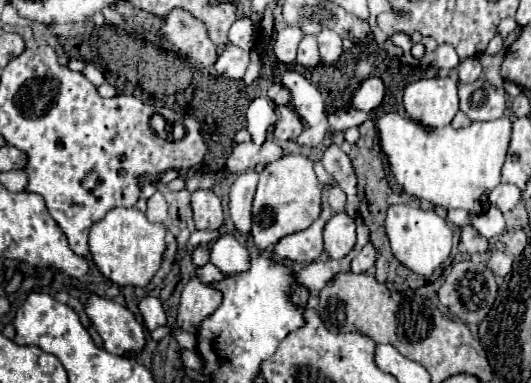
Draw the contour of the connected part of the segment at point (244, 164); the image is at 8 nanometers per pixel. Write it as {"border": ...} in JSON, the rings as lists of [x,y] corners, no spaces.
{"border":[[[266,140],[262,146],[256,146],[254,142],[246,142],[246,144],[234,146],[234,150],[226,162],[226,168],[228,168],[228,172],[236,174],[236,172],[242,172],[248,168],[256,168],[258,164],[266,166],[268,162],[274,162],[282,156],[284,156],[284,150],[276,142]]]}

